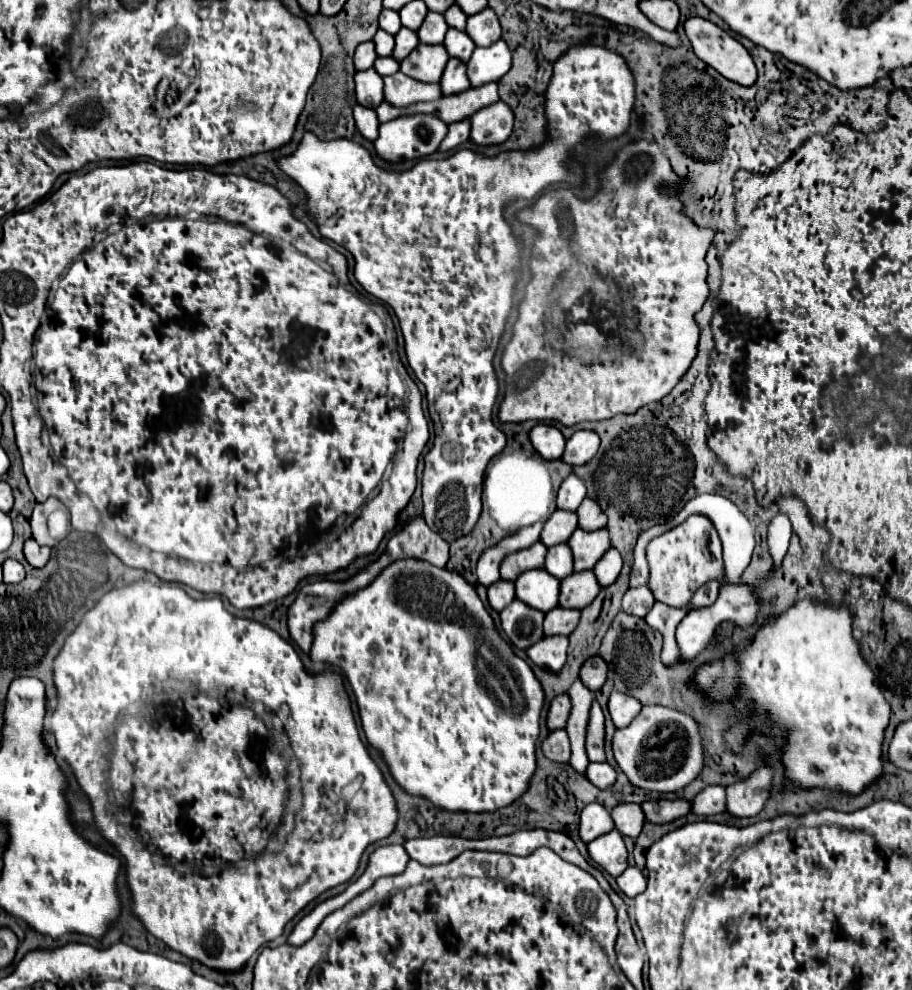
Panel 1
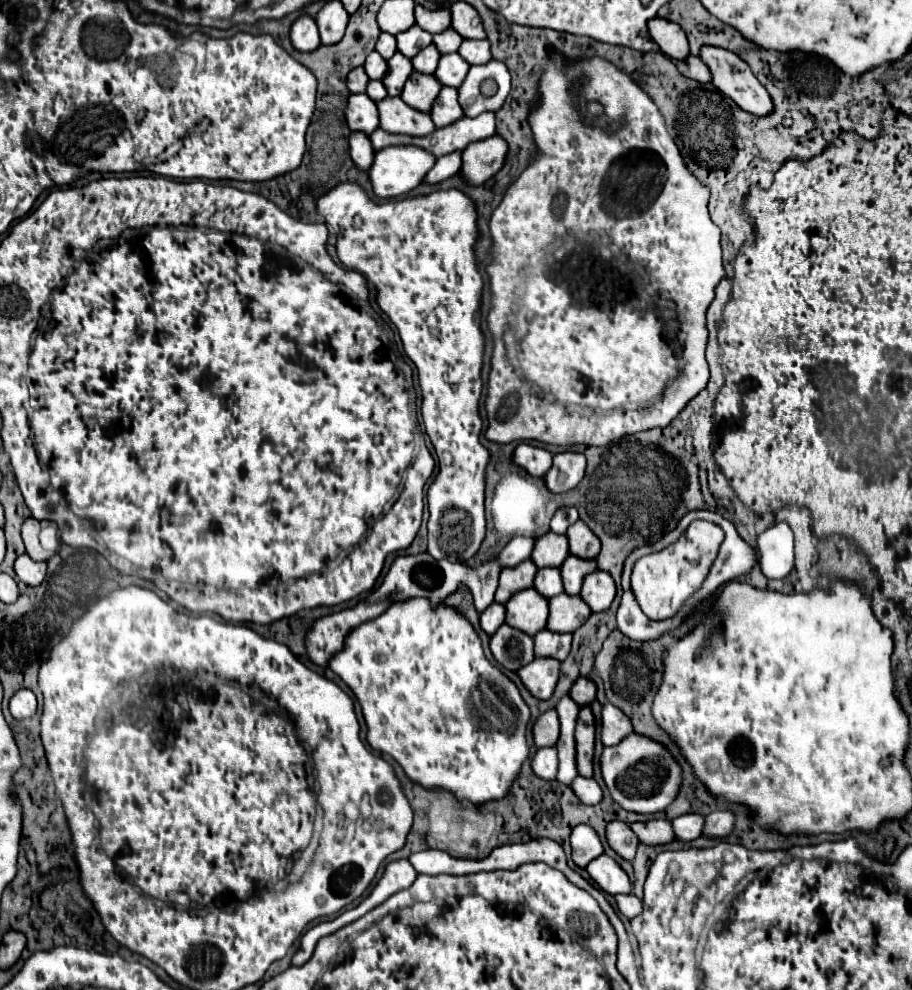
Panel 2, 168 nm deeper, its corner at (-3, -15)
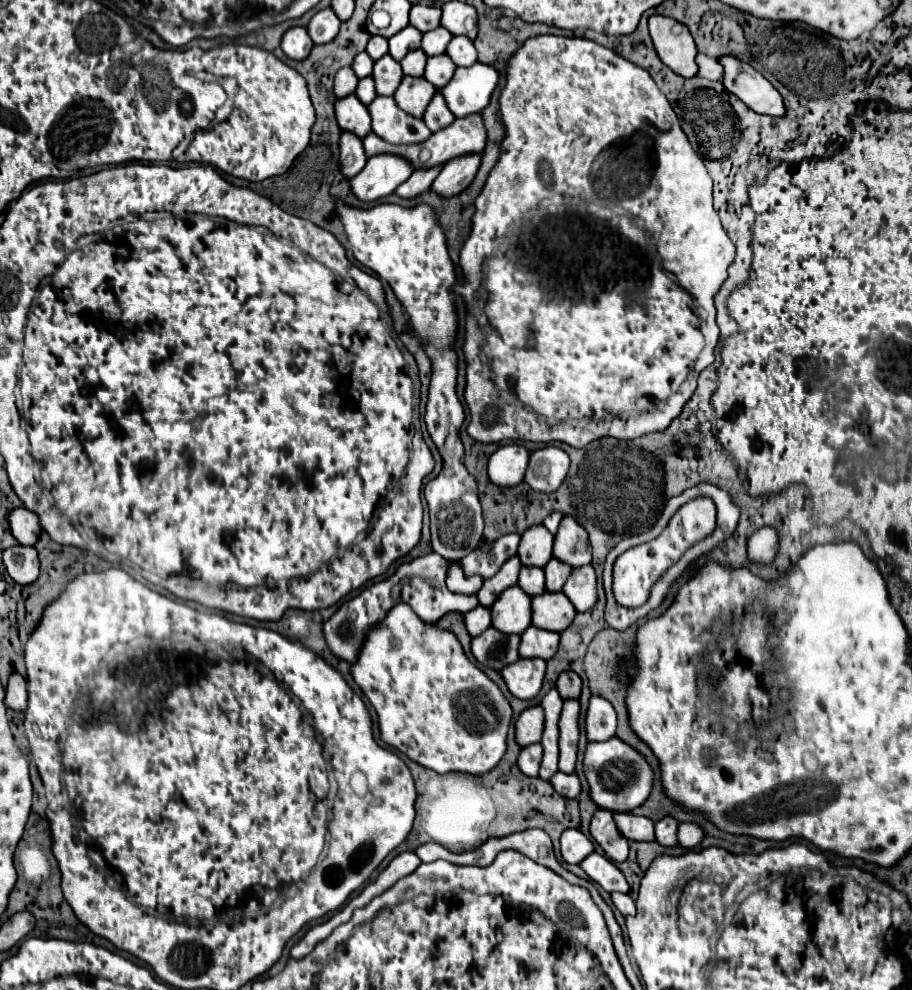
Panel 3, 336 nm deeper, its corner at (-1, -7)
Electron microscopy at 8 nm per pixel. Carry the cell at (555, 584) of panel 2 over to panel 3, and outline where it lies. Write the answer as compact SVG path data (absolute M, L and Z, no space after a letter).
M522 568L520 576L518 576L518 588L522 588L530 598L544 594L544 570L540 568Z

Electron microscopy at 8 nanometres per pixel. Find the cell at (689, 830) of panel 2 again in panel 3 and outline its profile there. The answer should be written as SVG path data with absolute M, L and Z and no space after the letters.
M662 818L656 822L654 838L660 846L676 846L676 828L678 822L674 818Z

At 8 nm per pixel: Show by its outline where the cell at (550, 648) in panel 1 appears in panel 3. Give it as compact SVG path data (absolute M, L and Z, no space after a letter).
M540 658L516 660L514 664L500 670L510 694L520 700L530 700L540 692L544 672L546 672L546 662Z

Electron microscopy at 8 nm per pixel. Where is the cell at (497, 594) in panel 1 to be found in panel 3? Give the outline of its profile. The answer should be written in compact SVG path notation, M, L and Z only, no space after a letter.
M476 608L476 610L470 610L468 614L464 614L464 624L466 624L466 630L468 634L474 638L474 636L480 636L480 632L484 632L488 626L490 626L490 616L488 616L488 608Z

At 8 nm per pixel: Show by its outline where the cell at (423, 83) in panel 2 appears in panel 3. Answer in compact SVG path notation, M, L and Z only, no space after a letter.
M406 76L402 80L402 84L398 86L398 90L394 94L394 100L410 116L422 118L424 110L430 104L434 94L436 94L436 88L432 88L432 84L428 84L428 80Z

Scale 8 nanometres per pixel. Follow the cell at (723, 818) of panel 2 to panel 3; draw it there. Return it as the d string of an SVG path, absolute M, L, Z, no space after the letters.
M684 822L684 824L678 826L678 846L680 846L680 848L690 850L690 848L694 848L702 838L704 838L704 834L702 834L702 830L700 830L698 824Z

